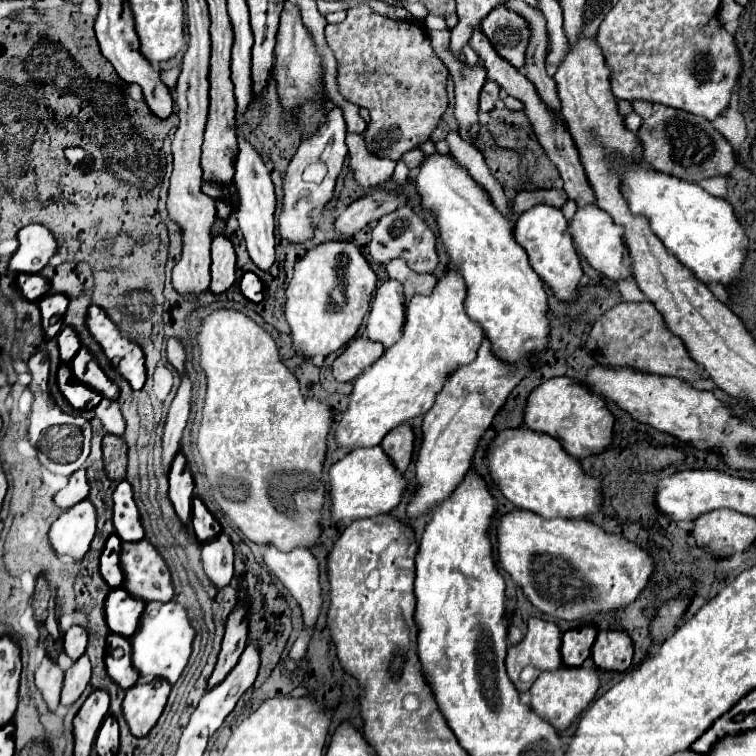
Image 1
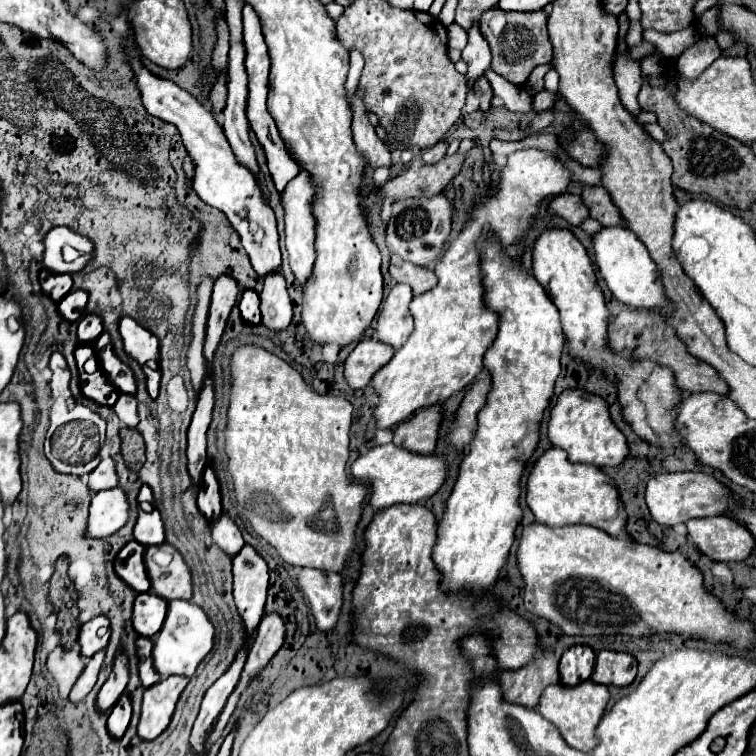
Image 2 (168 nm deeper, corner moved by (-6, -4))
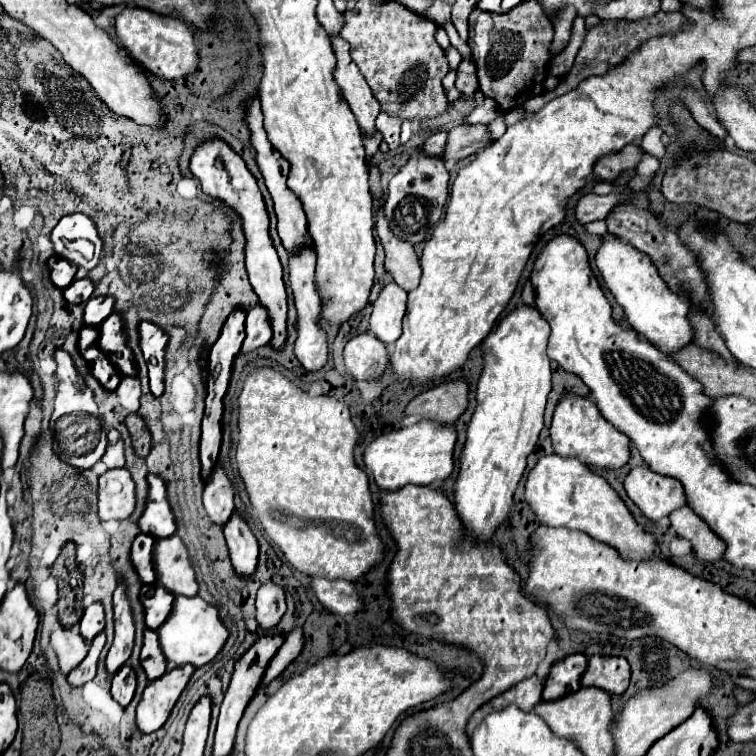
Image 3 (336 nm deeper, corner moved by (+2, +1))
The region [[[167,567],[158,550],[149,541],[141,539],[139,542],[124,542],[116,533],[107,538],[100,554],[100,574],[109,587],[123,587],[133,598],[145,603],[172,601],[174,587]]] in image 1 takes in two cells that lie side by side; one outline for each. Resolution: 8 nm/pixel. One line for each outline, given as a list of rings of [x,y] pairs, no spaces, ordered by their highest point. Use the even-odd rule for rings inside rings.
[[[116,533],[111,534],[100,554],[99,570],[101,577],[111,589],[121,587],[122,571],[120,567],[121,539]]]
[[[146,539],[121,543],[121,587],[133,598],[148,602],[170,602],[174,587],[172,577],[158,550]]]

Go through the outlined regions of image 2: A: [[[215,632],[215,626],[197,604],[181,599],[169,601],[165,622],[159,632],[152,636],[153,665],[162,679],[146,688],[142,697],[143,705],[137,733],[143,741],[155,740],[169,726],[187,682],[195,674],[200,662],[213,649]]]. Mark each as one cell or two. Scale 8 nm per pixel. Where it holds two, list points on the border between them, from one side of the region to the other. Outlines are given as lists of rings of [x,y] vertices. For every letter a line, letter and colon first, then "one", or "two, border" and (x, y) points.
A: two, border (189, 678), (181, 674), (174, 674), (162, 679)

